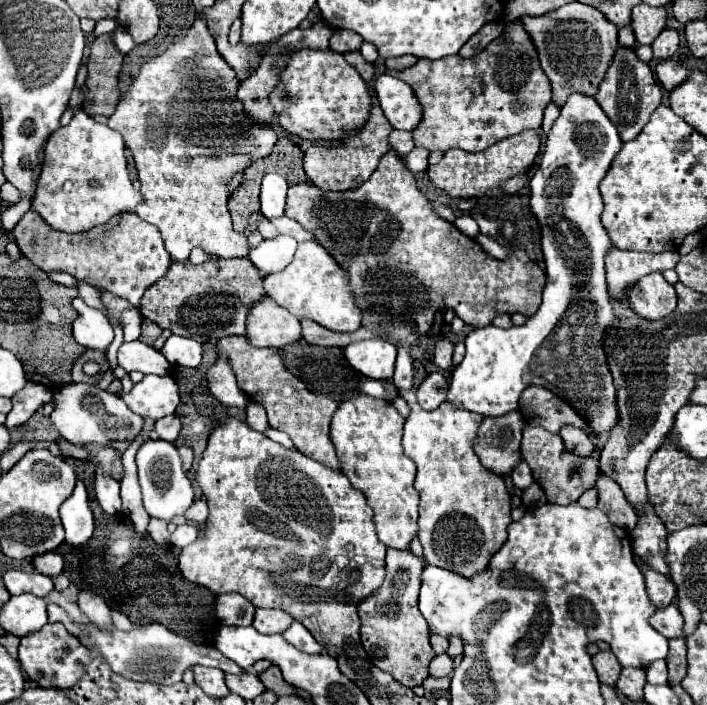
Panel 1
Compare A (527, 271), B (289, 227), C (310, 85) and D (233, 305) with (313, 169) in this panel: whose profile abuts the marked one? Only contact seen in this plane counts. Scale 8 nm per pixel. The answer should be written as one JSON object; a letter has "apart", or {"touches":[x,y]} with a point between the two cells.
{"A":{"touches":[352,187]},"B":"apart","C":{"touches":[347,132]},"D":"apart"}

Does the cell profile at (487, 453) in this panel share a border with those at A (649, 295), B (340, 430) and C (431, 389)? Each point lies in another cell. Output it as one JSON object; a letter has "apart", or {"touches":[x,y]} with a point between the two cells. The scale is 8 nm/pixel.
{"A":"apart","B":"apart","C":"apart"}

